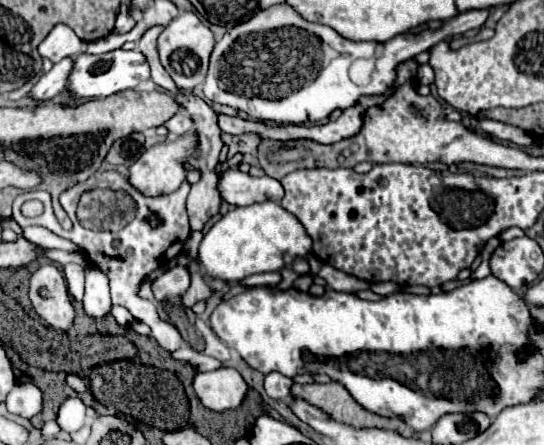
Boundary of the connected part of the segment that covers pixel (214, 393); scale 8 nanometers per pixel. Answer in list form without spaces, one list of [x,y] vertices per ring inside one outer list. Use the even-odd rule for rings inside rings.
[[[221,367],[209,373],[197,373],[193,387],[199,401],[211,411],[237,409],[247,393],[247,383],[231,367]]]

